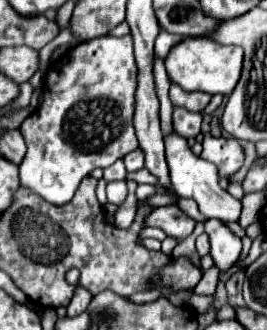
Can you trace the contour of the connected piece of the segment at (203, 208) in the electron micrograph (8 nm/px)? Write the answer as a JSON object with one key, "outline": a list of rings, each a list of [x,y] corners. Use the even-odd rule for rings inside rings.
{"outline":[[[168,134],[164,136],[164,144],[166,144],[166,162],[170,168],[170,178],[172,178],[172,188],[180,198],[192,198],[196,200],[200,212],[206,218],[218,218],[224,222],[238,222],[240,218],[240,210],[242,210],[242,202],[238,202],[236,198],[232,198],[226,190],[222,190],[218,186],[218,170],[214,164],[198,158],[192,154],[186,138],[182,138],[180,134]]]}

